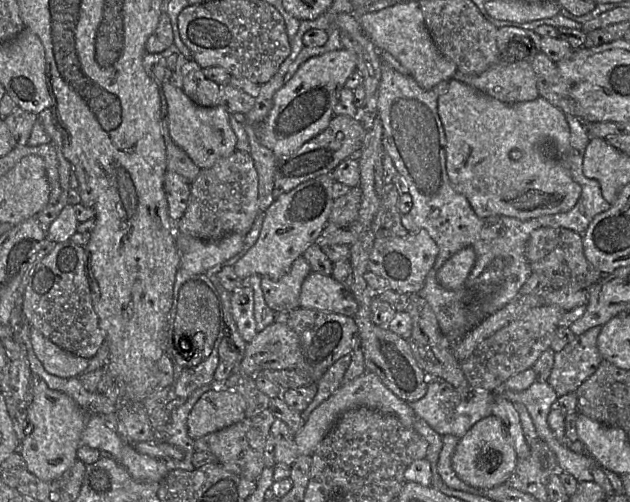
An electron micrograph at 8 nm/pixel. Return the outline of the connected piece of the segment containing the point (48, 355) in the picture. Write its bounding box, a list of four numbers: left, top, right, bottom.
[30,328,90,378]

